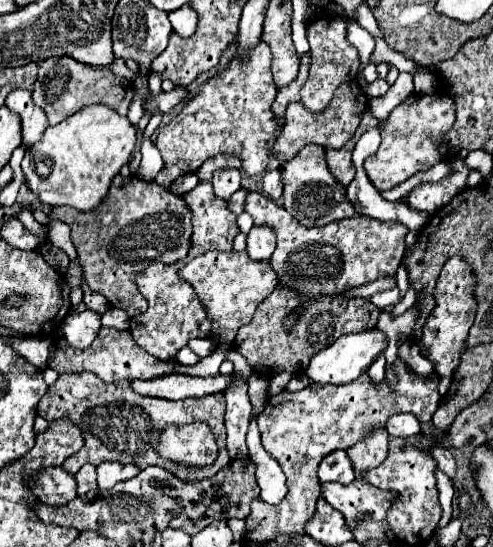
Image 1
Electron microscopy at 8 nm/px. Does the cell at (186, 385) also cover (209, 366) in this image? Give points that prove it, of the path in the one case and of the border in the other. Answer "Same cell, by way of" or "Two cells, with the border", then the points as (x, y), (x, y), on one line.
Two cells, with the border (174, 373), (187, 374), (188, 376), (198, 376), (199, 378), (216, 378), (216, 376), (220, 375)

